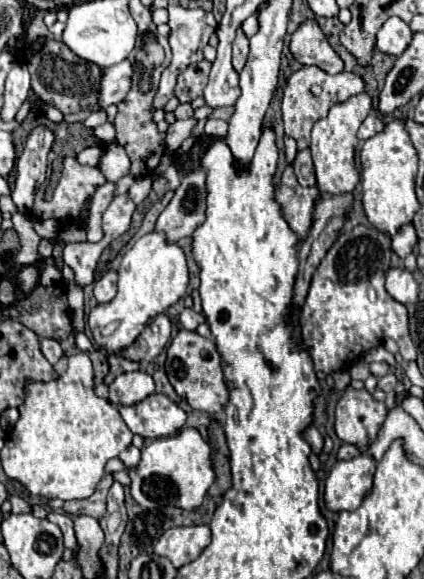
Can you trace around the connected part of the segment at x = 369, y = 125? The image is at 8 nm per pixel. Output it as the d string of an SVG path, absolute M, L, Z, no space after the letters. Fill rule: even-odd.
M371 112L371 114L363 120L363 124L361 124L359 132L357 132L357 138L359 138L359 140L367 140L367 138L371 138L371 136L379 134L383 128L385 128L383 120L381 120L377 114L373 114L373 112Z

